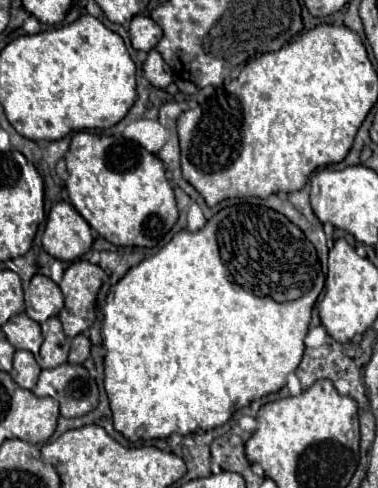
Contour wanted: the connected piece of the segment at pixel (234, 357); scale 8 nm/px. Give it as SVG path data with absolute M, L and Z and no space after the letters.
M250 202L234 204L222 208L218 214L214 214L204 228L196 232L180 230L174 234L174 238L160 248L154 256L142 260L140 264L132 266L122 280L118 280L110 294L106 296L106 304L103 308L102 340L106 354L104 356L104 388L110 400L110 410L114 418L114 428L130 442L138 440L152 440L152 438L168 438L172 434L194 434L198 428L212 430L216 426L222 426L232 418L232 414L248 406L252 400L258 400L270 392L278 392L286 386L286 376L294 372L302 360L304 354L304 338L310 326L310 314L316 304L318 294L324 288L324 272L318 260L318 254L312 246L312 242L304 236L304 232L292 224L284 214L268 208L268 206L256 206Z

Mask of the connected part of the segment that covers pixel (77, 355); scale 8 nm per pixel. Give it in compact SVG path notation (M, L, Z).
M78 334L70 340L70 354L68 362L70 364L82 364L90 356L90 338L86 334Z

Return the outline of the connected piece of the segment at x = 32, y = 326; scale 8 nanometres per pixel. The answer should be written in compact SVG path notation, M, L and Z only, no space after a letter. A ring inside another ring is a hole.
M16 314L12 316L4 326L2 326L8 342L18 348L18 350L30 350L32 354L38 356L38 350L42 346L42 332L40 324L28 318L26 314Z

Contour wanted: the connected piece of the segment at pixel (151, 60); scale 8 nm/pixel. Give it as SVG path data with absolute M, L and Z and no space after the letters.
M156 50L148 52L148 58L146 58L142 70L144 70L144 78L156 88L166 88L174 80L172 68L162 60L162 56Z

